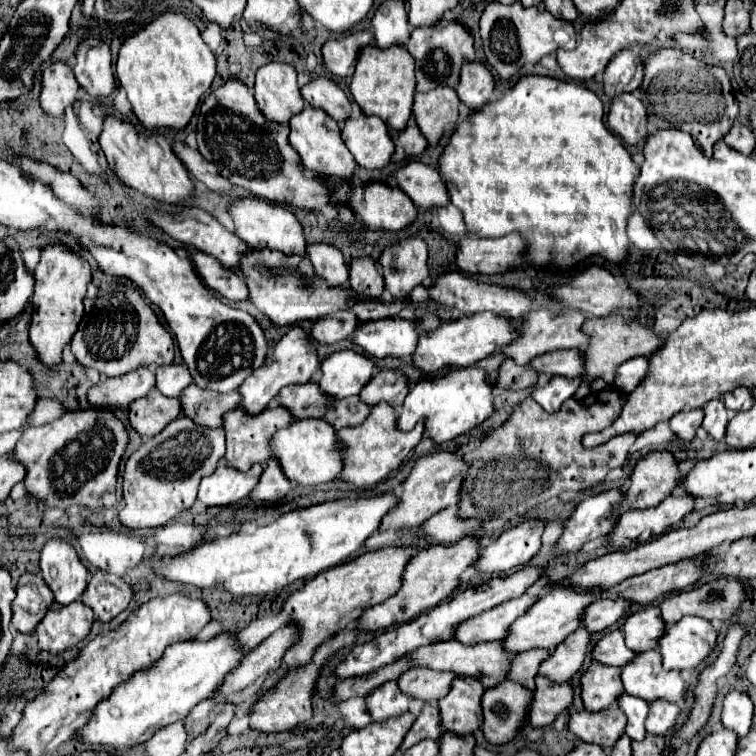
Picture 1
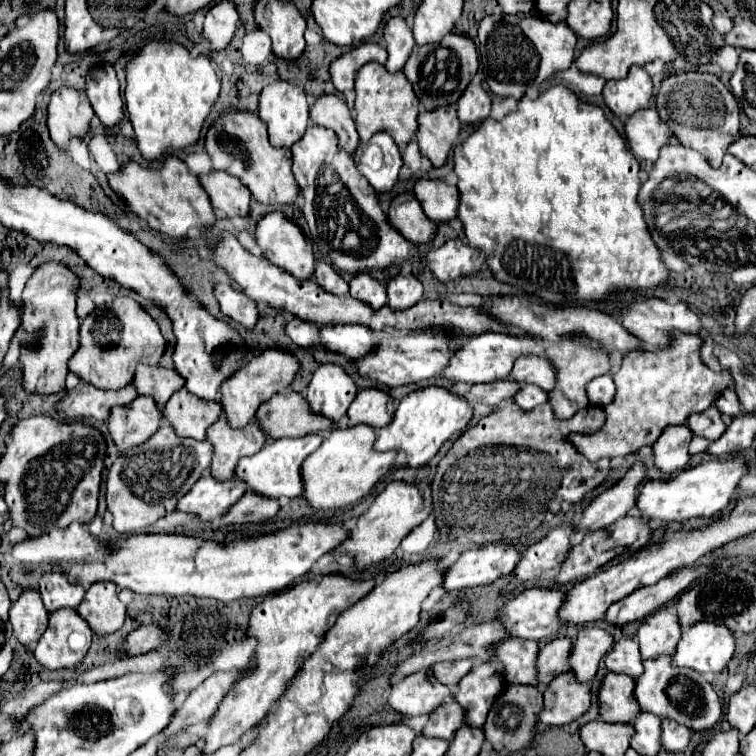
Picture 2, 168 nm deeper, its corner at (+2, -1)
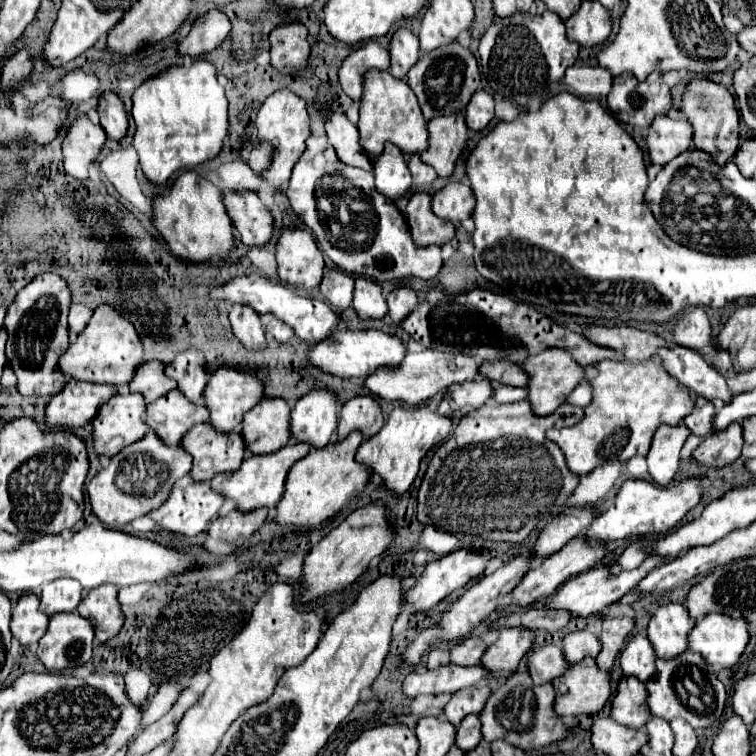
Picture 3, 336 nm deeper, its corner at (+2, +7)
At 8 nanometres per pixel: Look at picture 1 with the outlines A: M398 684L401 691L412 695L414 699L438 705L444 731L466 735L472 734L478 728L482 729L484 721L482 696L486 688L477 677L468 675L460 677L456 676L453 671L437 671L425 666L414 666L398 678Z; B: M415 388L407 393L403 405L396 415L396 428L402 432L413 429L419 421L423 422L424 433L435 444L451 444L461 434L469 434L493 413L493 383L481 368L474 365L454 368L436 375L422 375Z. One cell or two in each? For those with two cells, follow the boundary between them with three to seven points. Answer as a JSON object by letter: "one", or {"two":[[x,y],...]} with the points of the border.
{"A":{"two":[[456,676],[451,682],[450,689],[437,703]]},"B":"one"}

